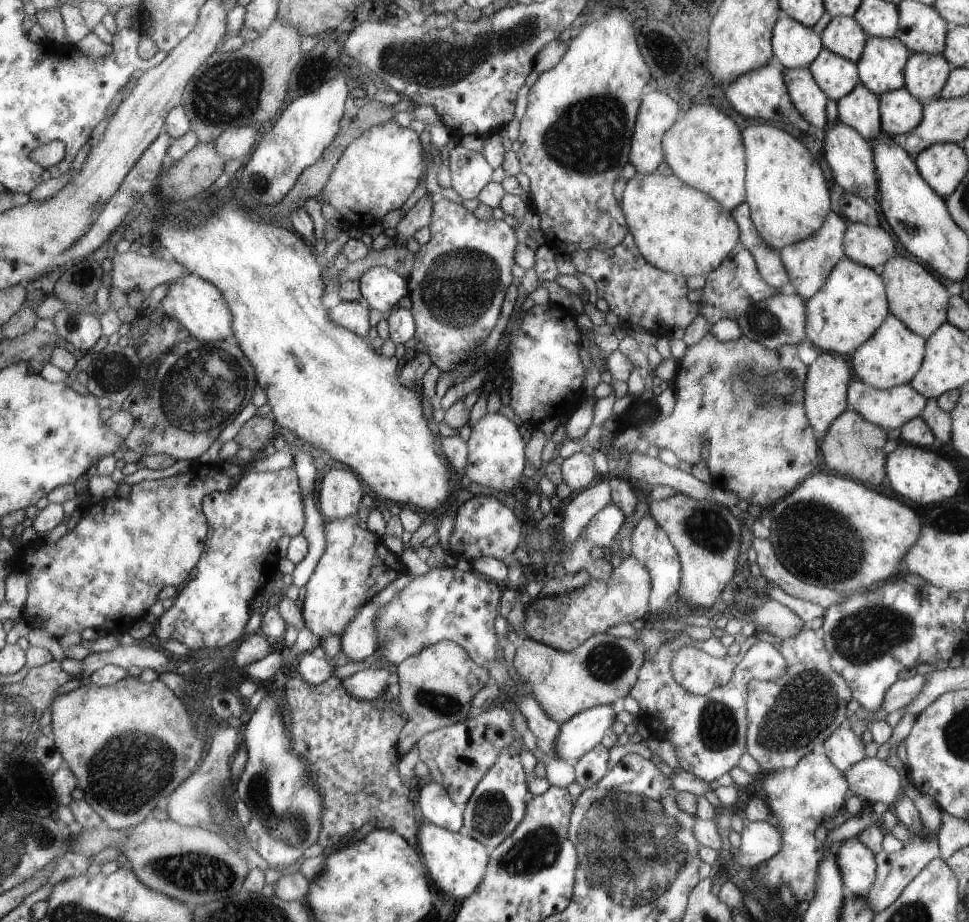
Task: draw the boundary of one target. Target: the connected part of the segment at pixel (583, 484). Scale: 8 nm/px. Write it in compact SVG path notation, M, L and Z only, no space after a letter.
M582 451L564 459L561 464L561 471L563 481L572 490L585 489L598 475L596 466L594 466L593 455L588 455Z

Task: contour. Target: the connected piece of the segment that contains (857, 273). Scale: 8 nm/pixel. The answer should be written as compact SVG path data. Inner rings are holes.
M845 258L840 260L828 275L822 289L815 294L807 304L807 338L820 350L828 353L845 354L850 356L866 341L870 341L879 328L890 316L890 303L887 299L886 283L882 282L874 269Z

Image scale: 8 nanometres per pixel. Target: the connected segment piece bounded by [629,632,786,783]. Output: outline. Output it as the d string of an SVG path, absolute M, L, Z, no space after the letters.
M678 633L674 640L667 640L662 643L656 654L648 654L648 660L644 662L643 668L640 669L639 681L636 682L634 688L629 694L635 698L640 705L640 720L647 727L653 729L664 728L664 736L668 738L668 742L672 743L680 766L685 771L691 772L694 776L710 783L712 780L718 779L724 772L730 772L730 768L738 762L738 758L746 752L746 682L757 678L758 680L776 680L782 678L786 674L786 661L780 651L766 641L758 641L754 646L751 646L742 660L734 666L733 673L728 684L712 689L705 695L694 695L688 690L684 690L683 686L675 680L675 675L672 674L672 656L676 654L676 650L684 648L684 646L703 650L714 656L724 657L727 647L722 639L712 636L706 641L696 641L688 634Z

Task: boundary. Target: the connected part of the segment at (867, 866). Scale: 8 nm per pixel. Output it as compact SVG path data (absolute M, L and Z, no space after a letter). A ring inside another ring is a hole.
M857 836L840 843L836 852L836 862L842 872L848 900L864 898L875 884L878 866L875 854Z

